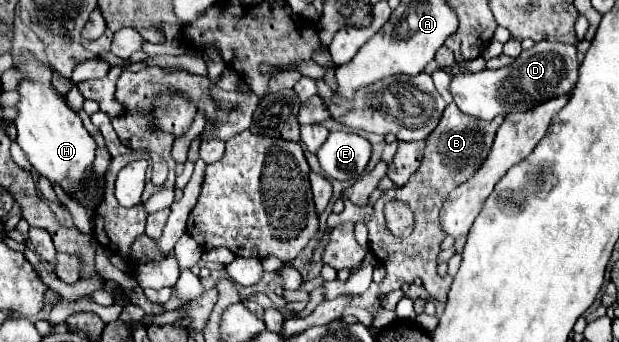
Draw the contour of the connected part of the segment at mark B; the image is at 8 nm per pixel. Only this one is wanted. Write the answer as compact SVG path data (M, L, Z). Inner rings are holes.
M452 102L446 106L444 116L436 130L428 136L426 140L426 150L424 150L424 160L418 168L418 172L402 186L402 188L390 188L384 192L380 200L376 200L374 208L374 218L368 224L370 230L370 250L378 258L378 262L386 268L386 278L380 284L380 294L388 294L392 290L402 288L404 284L410 284L414 278L422 278L430 298L434 302L446 302L448 290L452 286L452 276L438 276L436 274L436 256L440 252L440 242L444 238L444 232L438 222L438 212L450 194L452 188L456 188L460 182L464 182L468 176L476 172L476 168L486 160L490 146L494 142L494 134L498 126L502 124L504 116L496 116L494 120L486 122L480 118L472 118L468 114L462 114L460 108ZM390 200L400 200L410 206L414 212L414 232L406 238L394 236L386 228L384 220L384 204Z

